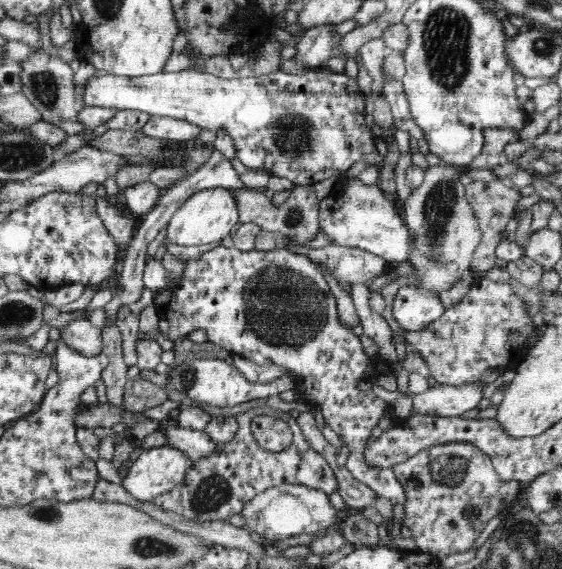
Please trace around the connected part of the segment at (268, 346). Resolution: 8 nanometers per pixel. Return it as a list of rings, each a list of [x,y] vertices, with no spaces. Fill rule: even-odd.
[[[220,245],[204,252],[198,259],[184,261],[183,272],[180,284],[171,282],[167,272],[166,286],[156,292],[153,304],[157,310],[160,332],[174,342],[201,328],[207,332],[210,342],[225,348],[232,355],[239,355],[259,365],[272,363],[286,367],[288,376],[296,381],[297,396],[312,407],[319,406],[325,424],[343,437],[349,450],[345,466],[351,475],[370,486],[379,497],[388,498],[393,505],[404,507],[407,497],[393,469],[368,466],[363,455],[372,429],[378,425],[382,415],[392,412],[392,404],[380,399],[372,388],[362,391],[357,385],[361,380],[370,380],[375,374],[391,373],[389,362],[380,358],[379,354],[366,355],[359,336],[352,333],[352,328],[340,323],[336,313],[336,299],[317,265],[303,254],[294,254],[286,248],[242,252],[236,247]]]

